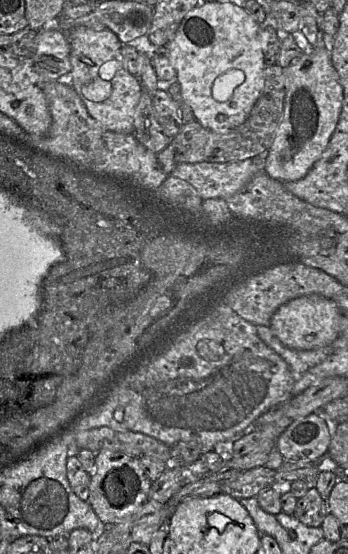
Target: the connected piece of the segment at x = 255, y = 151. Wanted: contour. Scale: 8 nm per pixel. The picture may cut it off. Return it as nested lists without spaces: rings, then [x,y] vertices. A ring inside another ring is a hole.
[[[278,64],[266,66],[263,91],[245,122],[224,134],[213,132],[203,127],[195,119],[189,105],[184,99],[181,99],[177,81],[170,82],[170,84],[160,84],[159,82],[159,87],[164,88],[170,98],[177,103],[183,118],[183,126],[178,134],[162,152],[157,154],[158,161],[167,175],[170,175],[174,168],[181,163],[224,163],[264,156],[273,143],[277,128],[284,115],[285,75],[284,68]]]

